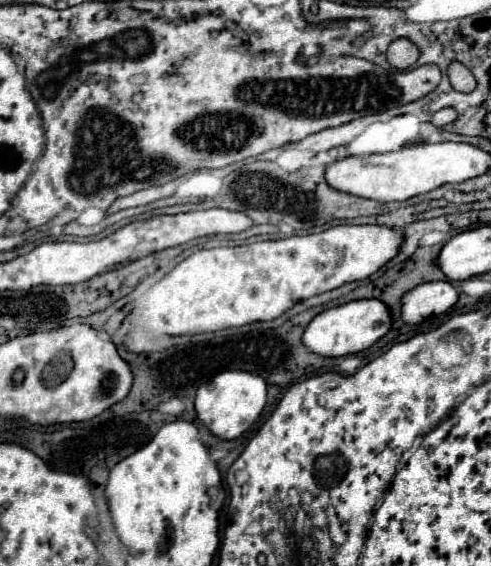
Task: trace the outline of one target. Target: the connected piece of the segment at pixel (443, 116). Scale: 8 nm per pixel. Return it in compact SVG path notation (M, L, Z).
M446 107L446 109L440 109L440 111L436 111L436 113L432 115L432 123L434 123L436 127L444 127L444 125L452 123L454 117L456 117L456 111L454 111L452 107Z

